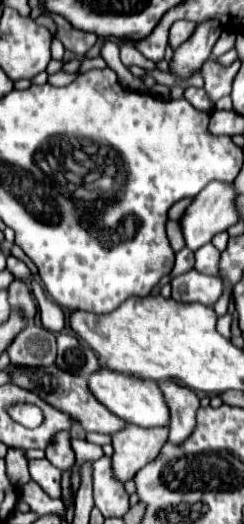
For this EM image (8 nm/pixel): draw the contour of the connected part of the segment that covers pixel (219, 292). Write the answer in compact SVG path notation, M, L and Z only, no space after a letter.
M195 270L181 274L171 280L173 286L173 300L177 302L199 302L205 306L215 304L223 296L223 280L217 276L205 276Z

